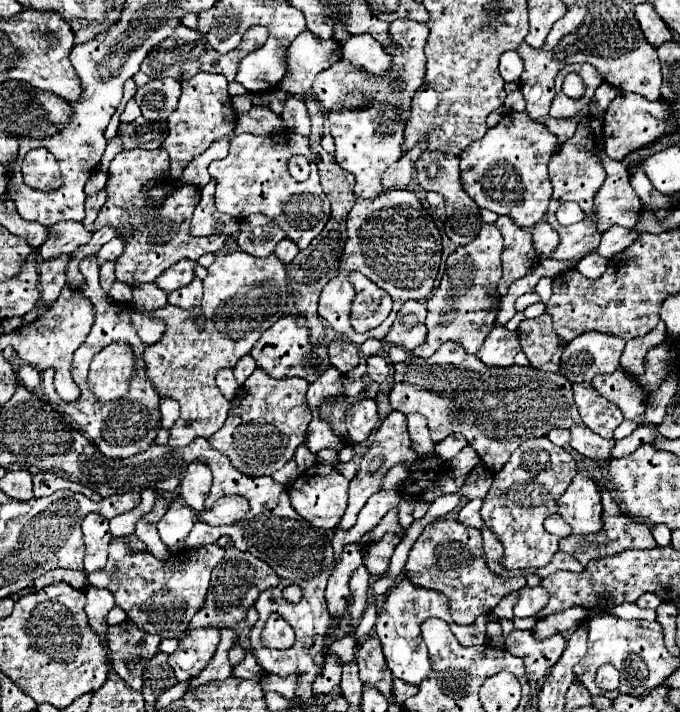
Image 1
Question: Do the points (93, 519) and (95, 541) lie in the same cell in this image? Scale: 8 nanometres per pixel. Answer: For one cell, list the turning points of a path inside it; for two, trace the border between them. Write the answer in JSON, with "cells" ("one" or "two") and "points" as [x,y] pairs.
{"cells":"one","points":[[96,530]]}

